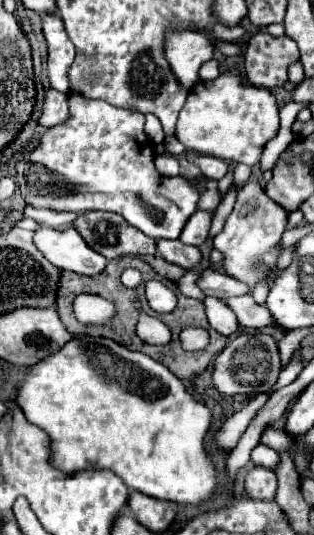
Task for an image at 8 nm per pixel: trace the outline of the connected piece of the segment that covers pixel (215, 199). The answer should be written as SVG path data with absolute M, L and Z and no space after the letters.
M195 180L199 186L203 186L203 202L199 202L201 210L215 210L219 206L219 188L215 180Z

